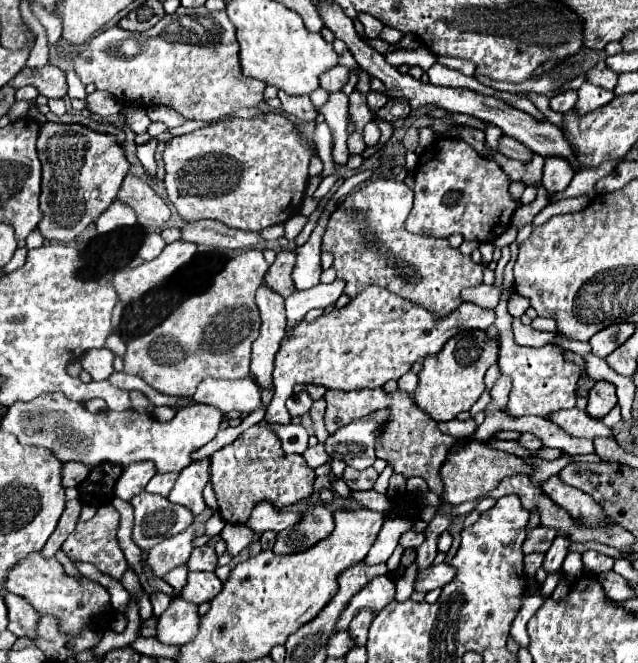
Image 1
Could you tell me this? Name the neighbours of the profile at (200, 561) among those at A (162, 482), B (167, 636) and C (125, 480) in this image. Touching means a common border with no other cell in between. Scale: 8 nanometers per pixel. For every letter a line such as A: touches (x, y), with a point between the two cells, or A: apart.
A: apart
B: apart
C: apart

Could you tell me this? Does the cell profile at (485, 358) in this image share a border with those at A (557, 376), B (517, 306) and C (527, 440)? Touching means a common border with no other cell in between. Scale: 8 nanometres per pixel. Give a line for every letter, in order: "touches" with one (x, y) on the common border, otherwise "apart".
A: touches (498, 352)
B: apart
C: apart

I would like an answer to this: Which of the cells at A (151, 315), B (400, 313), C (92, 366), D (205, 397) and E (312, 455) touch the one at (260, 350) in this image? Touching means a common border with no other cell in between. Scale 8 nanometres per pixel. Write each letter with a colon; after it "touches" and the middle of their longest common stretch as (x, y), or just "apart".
A: touches (259, 327)
B: touches (275, 357)
C: apart
D: touches (257, 384)
E: apart

